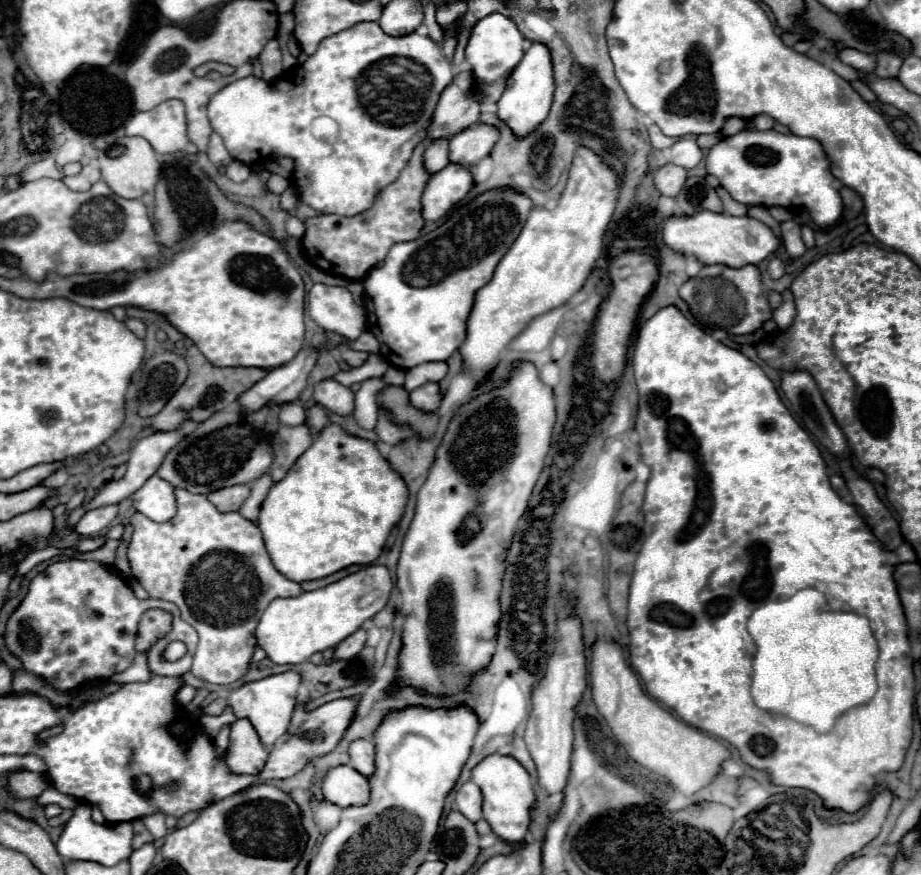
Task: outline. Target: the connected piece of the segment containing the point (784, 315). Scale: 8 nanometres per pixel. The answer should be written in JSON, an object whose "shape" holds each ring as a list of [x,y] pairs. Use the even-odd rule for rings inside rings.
{"shape":[[[785,290],[781,296],[783,296],[783,302],[781,302],[781,306],[773,312],[773,320],[775,320],[775,324],[777,324],[781,330],[785,330],[785,328],[789,328],[789,324],[791,324],[793,318],[795,318],[795,302],[793,302],[793,296],[791,296],[791,290]]]}

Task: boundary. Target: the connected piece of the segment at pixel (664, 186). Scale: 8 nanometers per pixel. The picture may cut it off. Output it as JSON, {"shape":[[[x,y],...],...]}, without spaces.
{"shape":[[[665,164],[655,172],[655,188],[663,196],[677,196],[687,180],[687,170],[675,164]]]}

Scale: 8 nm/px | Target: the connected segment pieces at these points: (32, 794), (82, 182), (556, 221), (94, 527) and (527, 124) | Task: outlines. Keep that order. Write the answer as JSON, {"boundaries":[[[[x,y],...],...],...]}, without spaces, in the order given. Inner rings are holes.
{"boundaries":[[[[11,772],[11,776],[7,778],[7,788],[15,798],[37,798],[45,788],[47,788],[47,780],[41,774],[35,772]]],[[[93,162],[93,164],[87,164],[85,168],[83,168],[83,172],[81,174],[77,174],[77,176],[67,176],[67,178],[63,178],[63,182],[71,188],[71,190],[75,190],[75,192],[85,192],[85,190],[89,190],[95,182],[99,182],[101,180],[101,172],[99,172],[99,168],[97,168],[97,164]]],[[[587,146],[577,148],[559,204],[553,210],[531,210],[523,232],[497,264],[491,282],[477,292],[467,322],[467,340],[461,346],[465,368],[493,368],[497,354],[535,316],[563,306],[585,284],[601,254],[603,234],[617,206],[619,186],[621,176],[597,152]]],[[[109,504],[103,508],[93,508],[91,512],[87,512],[79,524],[75,526],[75,532],[79,536],[99,536],[119,514],[119,504]]],[[[533,42],[531,48],[525,52],[523,60],[517,64],[517,68],[511,72],[507,80],[507,88],[497,102],[499,104],[497,116],[511,126],[515,136],[523,138],[547,118],[553,102],[553,92],[555,92],[555,80],[553,80],[551,50],[541,42]]]]}

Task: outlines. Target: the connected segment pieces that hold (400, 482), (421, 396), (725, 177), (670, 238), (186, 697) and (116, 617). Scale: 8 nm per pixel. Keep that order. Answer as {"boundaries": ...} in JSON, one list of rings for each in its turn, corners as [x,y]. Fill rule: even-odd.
{"boundaries":[[[[329,424],[301,454],[287,476],[273,484],[259,514],[259,528],[273,566],[293,582],[325,578],[351,564],[375,562],[391,530],[405,514],[409,490],[399,472],[381,456],[375,442],[353,436],[337,424]]],[[[425,384],[417,390],[411,392],[411,404],[419,410],[425,410],[425,412],[435,412],[439,410],[439,404],[441,404],[441,392],[439,392],[439,386],[437,384]]],[[[741,130],[721,138],[705,156],[707,174],[719,178],[721,186],[747,206],[783,206],[807,208],[819,228],[837,224],[843,216],[839,180],[831,174],[831,162],[815,138],[779,134],[775,130]]],[[[697,212],[693,216],[669,216],[663,220],[663,242],[679,254],[691,254],[701,264],[725,264],[741,268],[745,264],[759,264],[779,246],[775,234],[751,216],[727,216],[719,212]]],[[[184,685],[183,687],[180,688],[179,692],[177,693],[175,700],[181,706],[183,704],[185,706],[192,701],[196,693],[197,693],[197,690],[195,688],[189,685]]],[[[77,558],[55,562],[31,580],[25,600],[7,622],[5,644],[21,658],[25,670],[43,676],[59,692],[67,692],[83,682],[107,680],[131,666],[135,658],[137,622],[149,608],[163,608],[173,614],[173,630],[147,652],[149,668],[161,676],[183,676],[191,668],[191,656],[199,638],[195,628],[179,616],[179,608],[167,600],[139,600],[109,566]],[[173,640],[183,640],[189,652],[177,662],[167,662],[163,660],[163,652]],[[55,672],[65,672],[67,678],[53,678],[59,676]]]]}

